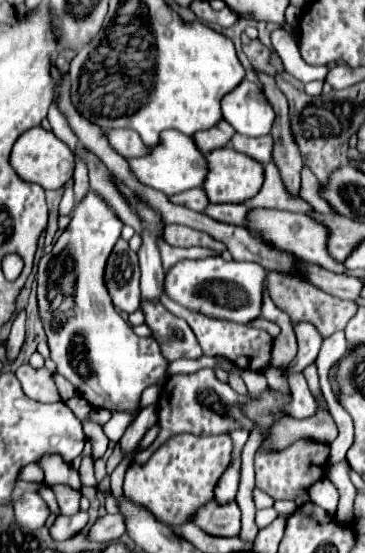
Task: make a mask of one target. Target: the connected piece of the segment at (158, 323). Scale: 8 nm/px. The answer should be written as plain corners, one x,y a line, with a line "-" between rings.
143,302
141,310
145,312
145,324
153,330
167,360
201,356
201,346
185,320
173,316
159,302

